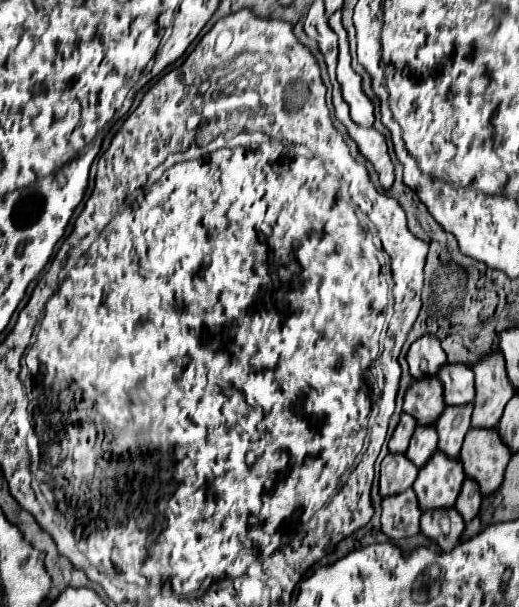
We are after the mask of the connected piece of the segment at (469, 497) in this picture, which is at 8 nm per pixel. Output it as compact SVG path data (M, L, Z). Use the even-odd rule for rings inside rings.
M466 478L462 484L462 492L458 494L458 500L454 504L454 508L462 514L464 522L470 522L480 508L482 502L482 494L478 490L478 482L472 482L472 478Z

